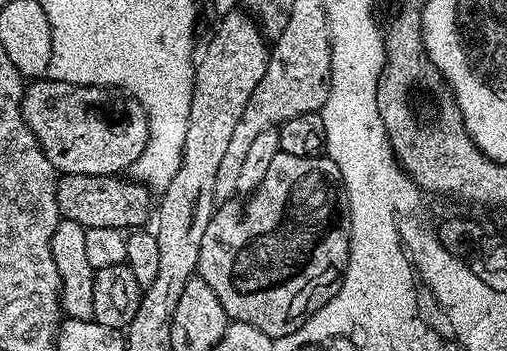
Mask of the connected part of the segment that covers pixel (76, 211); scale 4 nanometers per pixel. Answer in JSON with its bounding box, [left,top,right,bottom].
[56,175,152,229]

